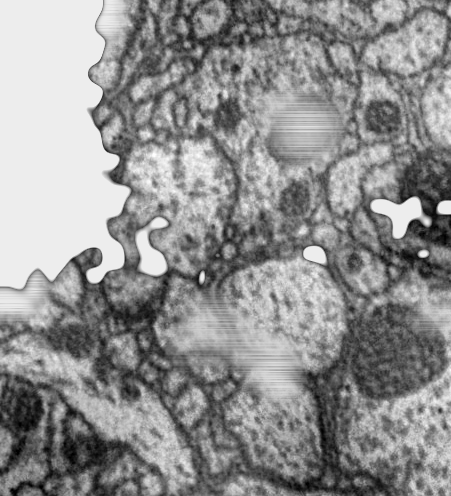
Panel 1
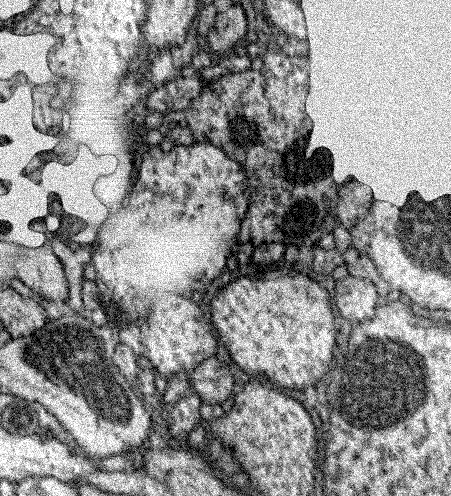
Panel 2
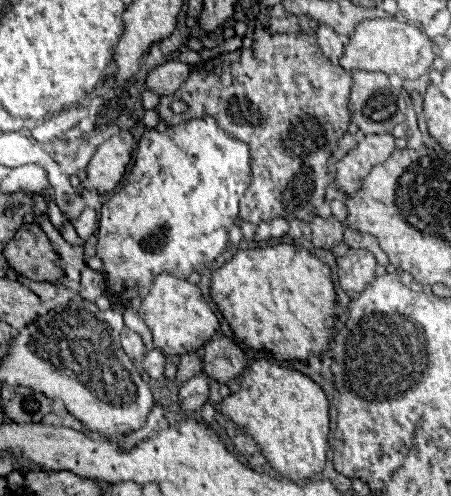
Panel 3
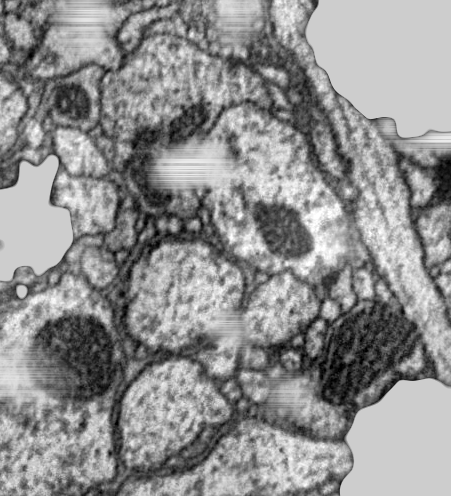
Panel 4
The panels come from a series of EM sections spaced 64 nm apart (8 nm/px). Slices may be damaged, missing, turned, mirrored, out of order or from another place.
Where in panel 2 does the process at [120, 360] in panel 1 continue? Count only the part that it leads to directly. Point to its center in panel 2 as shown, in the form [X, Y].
[125, 360]

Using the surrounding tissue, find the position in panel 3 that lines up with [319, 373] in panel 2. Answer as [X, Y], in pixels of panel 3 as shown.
[325, 348]

